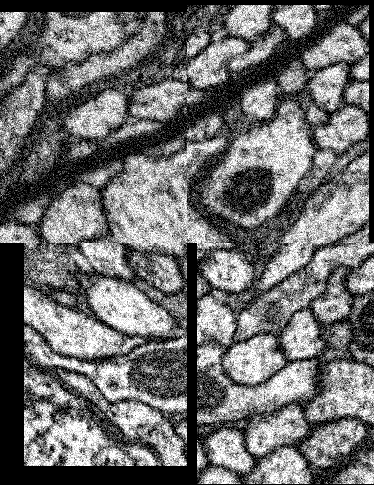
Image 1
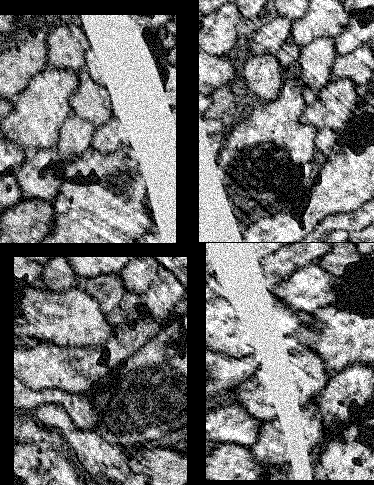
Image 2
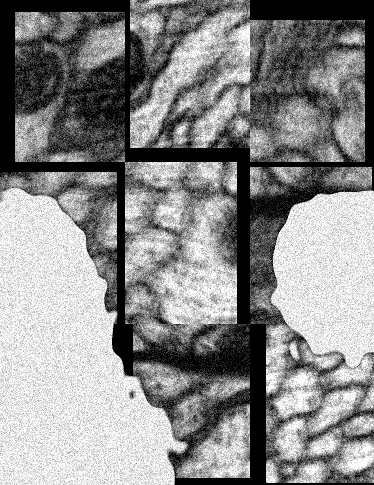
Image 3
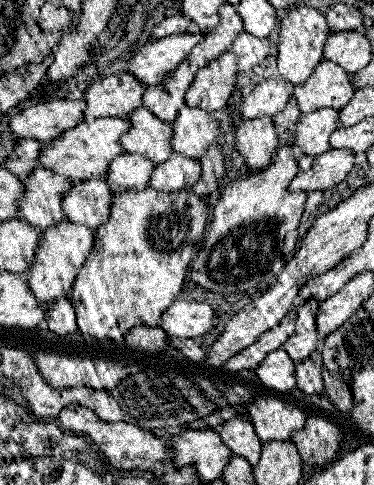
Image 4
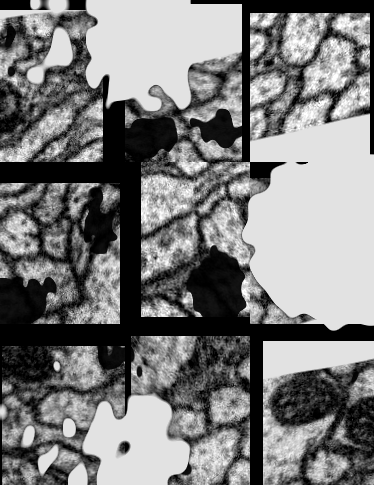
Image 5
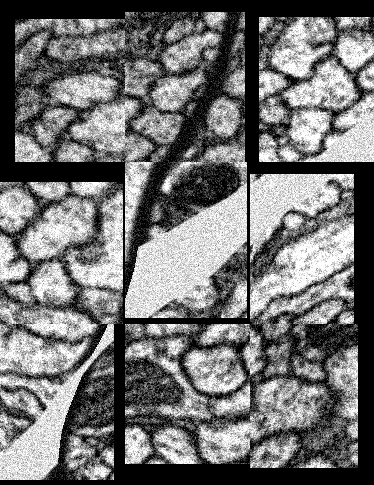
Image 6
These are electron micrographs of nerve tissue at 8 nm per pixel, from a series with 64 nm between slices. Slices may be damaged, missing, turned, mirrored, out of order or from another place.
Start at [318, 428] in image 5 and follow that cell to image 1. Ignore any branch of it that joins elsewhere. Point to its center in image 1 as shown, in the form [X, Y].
[153, 221]

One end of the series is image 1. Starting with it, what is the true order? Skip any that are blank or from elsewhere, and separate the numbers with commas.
1, 6, 2, 4, 3, 5

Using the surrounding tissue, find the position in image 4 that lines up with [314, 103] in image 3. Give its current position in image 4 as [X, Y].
[120, 82]

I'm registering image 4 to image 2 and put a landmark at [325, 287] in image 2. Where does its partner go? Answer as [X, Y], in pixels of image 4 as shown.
[295, 372]

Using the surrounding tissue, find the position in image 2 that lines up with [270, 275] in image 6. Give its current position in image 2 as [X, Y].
[317, 197]

